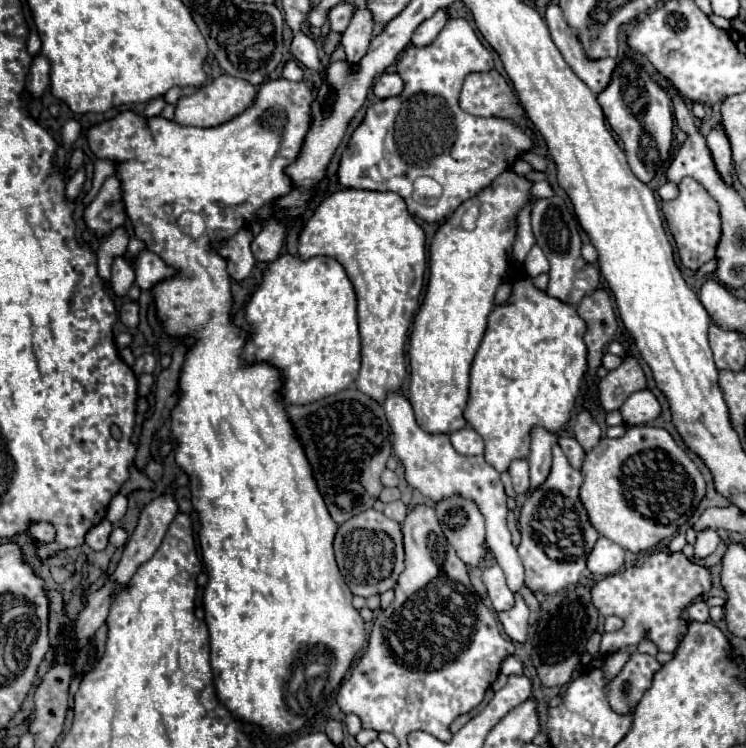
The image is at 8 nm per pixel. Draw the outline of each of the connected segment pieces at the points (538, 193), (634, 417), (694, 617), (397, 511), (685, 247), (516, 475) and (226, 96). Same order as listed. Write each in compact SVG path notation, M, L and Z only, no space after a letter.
M535 181L531 185L531 197L533 199L543 199L543 197L551 197L553 195L553 189L547 181Z
M637 391L623 403L619 413L625 425L633 427L633 425L641 425L657 419L657 415L661 413L661 405L651 391Z
M695 601L695 603L687 609L687 613L689 613L689 619L691 619L691 621L699 621L699 623L709 621L709 607L707 607L703 601Z
M391 501L385 505L385 511L383 511L389 519L397 521L397 523L403 523L403 519L407 517L407 505L403 501Z
M685 177L679 183L679 197L673 201L663 203L663 215L667 219L669 231L673 233L673 239L679 249L679 259L685 267L689 269L699 269L705 265L709 259L715 257L715 247L721 239L721 219L719 219L719 205L717 201L705 191L705 187L691 179Z
M517 459L509 467L509 475L513 479L513 489L521 495L529 493L529 465L523 459Z
M221 75L211 81L207 87L197 89L193 95L181 97L175 105L175 123L193 125L193 127L217 127L231 121L235 115L241 115L255 99L255 87L243 79L231 75Z

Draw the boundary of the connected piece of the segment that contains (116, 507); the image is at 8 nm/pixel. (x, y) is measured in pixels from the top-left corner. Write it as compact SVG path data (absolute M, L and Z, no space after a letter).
M119 493L119 495L115 495L115 499L111 499L111 503L109 503L107 519L115 525L115 523L121 521L121 517L125 515L125 511L127 511L127 497Z

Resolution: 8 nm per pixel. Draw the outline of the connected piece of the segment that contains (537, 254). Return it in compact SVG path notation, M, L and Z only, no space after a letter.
M539 245L531 247L531 251L527 253L523 265L525 265L525 271L527 271L529 277L537 277L541 273L549 273L549 261L547 261L547 257L541 251Z

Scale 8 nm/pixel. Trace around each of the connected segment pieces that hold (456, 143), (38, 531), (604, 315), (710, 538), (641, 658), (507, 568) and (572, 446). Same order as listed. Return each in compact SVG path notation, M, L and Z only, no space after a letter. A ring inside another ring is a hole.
M449 19L443 31L437 35L437 39L423 49L409 45L397 61L397 73L405 81L405 91L399 97L383 99L367 107L363 123L355 129L355 133L351 135L349 147L341 155L339 173L337 173L339 183L343 187L353 187L353 189L393 191L405 199L411 215L427 223L437 223L437 221L447 219L463 201L477 195L497 175L507 171L515 163L517 155L529 151L533 145L531 139L525 135L525 131L513 125L511 121L497 119L497 117L487 117L487 119L475 117L475 115L465 113L459 107L459 91L461 91L465 75L473 71L489 71L489 69L493 69L493 57L465 19ZM383 161L387 163L387 177L383 177L383 181L377 181L381 179L377 167L383 165ZM421 175L433 177L443 187L443 195L437 201L437 205L425 207L413 201L413 181Z
M37 523L29 529L29 535L35 537L37 541L53 541L55 539L55 529L51 527L51 523Z
M599 287L591 295L585 295L577 307L579 317L587 323L585 343L589 351L589 379L595 377L597 367L601 365L603 349L617 333L617 317L611 305L609 295Z
M707 529L707 531L701 531L699 535L697 535L697 543L695 543L695 559L705 559L705 557L709 557L715 549L717 549L717 545L719 545L719 535L717 535L717 531L713 531L713 529Z
M633 653L625 669L611 681L609 703L617 713L633 709L643 693L651 687L653 675L661 669L661 663L651 655Z
M389 391L383 403L387 421L391 425L393 431L393 451L395 455L403 461L405 465L405 479L411 487L415 487L417 491L421 491L423 495L431 497L435 503L441 501L443 497L451 497L453 493L461 493L463 497L469 497L473 501L477 501L481 513L485 515L485 525L487 525L487 537L485 537L485 545L493 551L499 567L505 571L507 577L507 585L511 587L511 591L515 593L515 607L509 611L499 613L499 621L503 625L503 631L507 633L507 637L513 643L527 643L527 619L529 619L529 607L525 605L525 601L521 599L521 595L517 593L523 587L523 579L525 579L525 571L523 571L523 563L519 559L517 549L511 543L511 533L507 529L507 505L505 505L505 491L503 491L503 483L499 479L499 473L483 459L483 455L461 455L453 449L453 445L449 443L449 435L429 435L425 433L415 417L413 417L413 407L409 403L409 399L405 397L403 391Z
M559 437L559 445L561 445L563 453L567 455L571 467L581 469L583 459L585 459L585 451L583 451L583 447L581 447L573 437Z

